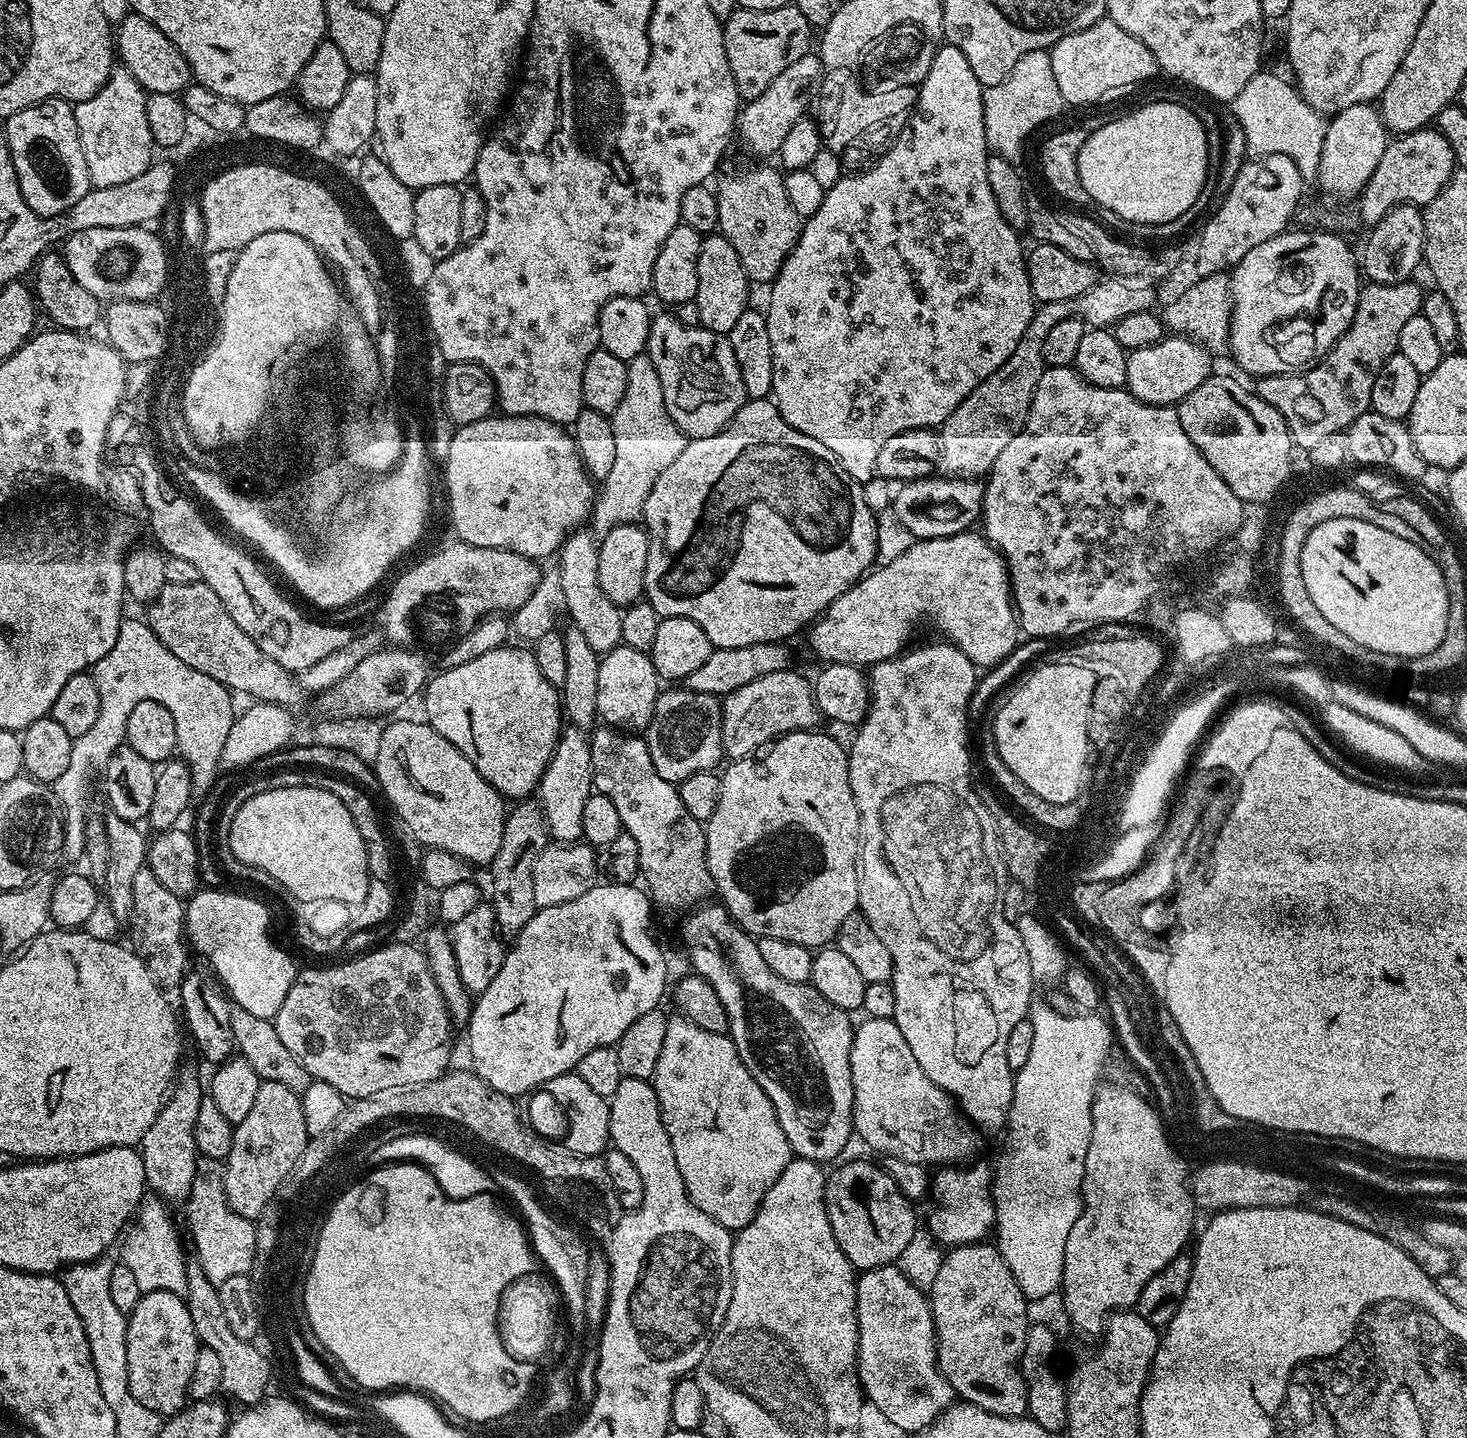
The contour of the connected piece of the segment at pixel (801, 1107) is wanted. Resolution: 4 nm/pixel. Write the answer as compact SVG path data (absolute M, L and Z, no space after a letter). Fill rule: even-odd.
M701 903L695 910L689 911L685 915L689 916L685 918L684 925L680 928L680 936L684 939L684 948L688 951L688 960L692 963L691 971L697 976L706 978L706 982L710 982L710 986L714 986L718 999L721 1000L722 1006L726 1010L726 1018L728 1019L727 1035L732 1037L734 1046L738 1050L746 1070L750 1070L754 1082L758 1082L758 1086L762 1086L766 1098L770 1098L770 1102L776 1111L778 1122L782 1126L782 1134L786 1134L793 1153L801 1160L814 1160L817 1162L825 1162L824 1160L832 1160L835 1156L842 1155L844 1147L848 1144L848 1139L853 1139L854 1136L852 1127L854 1086L852 1085L852 1075L850 1074L850 1046L852 1045L854 1031L853 1017L838 1006L834 1006L834 1002L826 1002L826 998L822 998L822 994L818 994L818 990L814 990L811 983L799 984L798 982L786 982L786 978L778 978L778 974L774 974L774 970L770 970L770 966L766 966L766 961L762 959L762 953L759 952L756 940L752 935L745 932L735 920L731 919L728 911L719 903L708 903Z

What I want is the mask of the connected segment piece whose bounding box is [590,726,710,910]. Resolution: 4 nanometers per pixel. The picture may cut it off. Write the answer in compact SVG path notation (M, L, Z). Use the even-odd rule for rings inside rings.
M611 726L597 727L591 733L592 787L614 802L624 831L638 842L640 876L653 905L688 910L710 892L704 824L686 814L679 787L654 770L647 739L636 736Z

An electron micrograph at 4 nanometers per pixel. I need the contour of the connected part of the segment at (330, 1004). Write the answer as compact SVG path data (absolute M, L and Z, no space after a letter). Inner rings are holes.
M389 943L385 948L376 948L373 952L358 957L357 960L348 960L345 964L334 965L333 968L308 968L305 972L304 969L297 971L296 980L290 986L290 994L286 994L286 1002L282 1002L282 1010L278 1010L274 1021L278 1038L282 1038L283 1044L290 1049L290 1054L294 1054L294 1058L298 1058L302 1066L306 1066L312 1079L330 1082L330 1086L334 1086L334 1090L341 1092L349 1101L370 1098L370 1094L378 1094L378 1090L390 1090L390 1086L434 1082L434 1078L443 1076L450 1068L448 1059L452 1056L452 1048L448 1045L448 1024L450 1025L448 1007L438 982L434 982L434 974L430 970L428 959L419 947L412 944Z

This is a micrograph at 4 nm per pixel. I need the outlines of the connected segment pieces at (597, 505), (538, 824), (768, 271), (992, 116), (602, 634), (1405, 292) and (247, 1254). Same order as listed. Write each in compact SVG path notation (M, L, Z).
M645 354L635 356L634 359L627 361L627 365L626 394L618 410L610 417L614 426L614 466L608 477L602 481L602 487L599 489L598 499L592 505L590 517L591 531L600 538L610 534L614 526L635 524L643 517L646 498L654 482L658 482L658 474L662 474L662 470L666 470L666 466L670 466L670 462L674 462L674 458L682 454L686 443L684 431L675 424L666 410L666 402L662 398L662 382L658 382L658 370L654 370L654 362L650 362L650 358Z
M522 800L505 817L502 843L498 854L492 859L492 897L491 906L495 910L500 935L514 938L530 922L536 913L534 902L534 866L542 850L549 844L548 823L539 803L534 800Z
M752 163L756 164L750 165L749 168L736 168L733 172L726 173L724 177L721 175L715 181L714 191L720 219L718 232L728 239L730 246L734 246L734 251L738 253L738 262L742 262L742 270L747 274L749 281L756 283L757 280L758 283L768 286L776 279L784 260L796 245L800 237L802 218L796 213L794 206L790 206L790 198L786 198L783 175L779 171L776 173L768 165L771 163Z
M1034 50L1018 58L1006 79L993 88L984 88L984 126L989 149L995 155L1015 161L1024 148L1024 139L1065 108L1058 81L1054 79L1051 55L1045 50Z
M577 530L564 540L558 553L558 567L562 574L565 613L570 614L571 625L582 631L591 648L603 654L621 645L622 610L606 597L599 585L597 550L595 537L589 531Z
M1403 280L1397 284L1365 283L1360 289L1360 301L1348 331L1336 339L1336 345L1323 358L1317 360L1311 368L1287 376L1261 376L1255 381L1256 396L1262 398L1262 402L1270 402L1270 406L1274 406L1278 414L1282 414L1297 449L1311 450L1318 446L1321 438L1335 432L1344 432L1363 412L1371 409L1374 378L1378 378L1388 359L1400 351L1398 338L1402 334L1402 326L1406 326L1408 319L1421 315L1425 295L1425 289L1420 289L1412 280Z
M203 1158L196 1161L196 1177L186 1201L188 1207L188 1232L192 1235L192 1244L196 1247L195 1259L202 1266L206 1278L219 1285L226 1278L247 1276L250 1262L256 1252L252 1249L256 1225L230 1210L226 1190L224 1189L224 1169L215 1160Z

